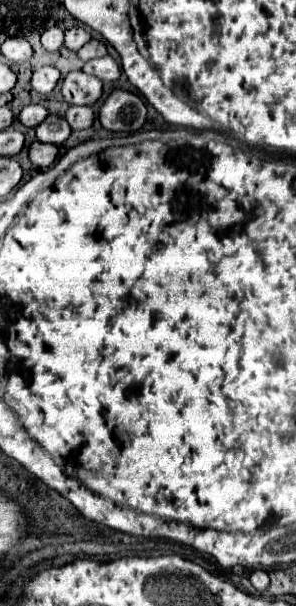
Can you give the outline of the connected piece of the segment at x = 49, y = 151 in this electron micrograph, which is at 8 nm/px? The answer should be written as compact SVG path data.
M33 141L29 147L29 159L37 167L49 167L55 161L57 153L59 153L57 145L49 145L49 143L41 143L41 141Z

